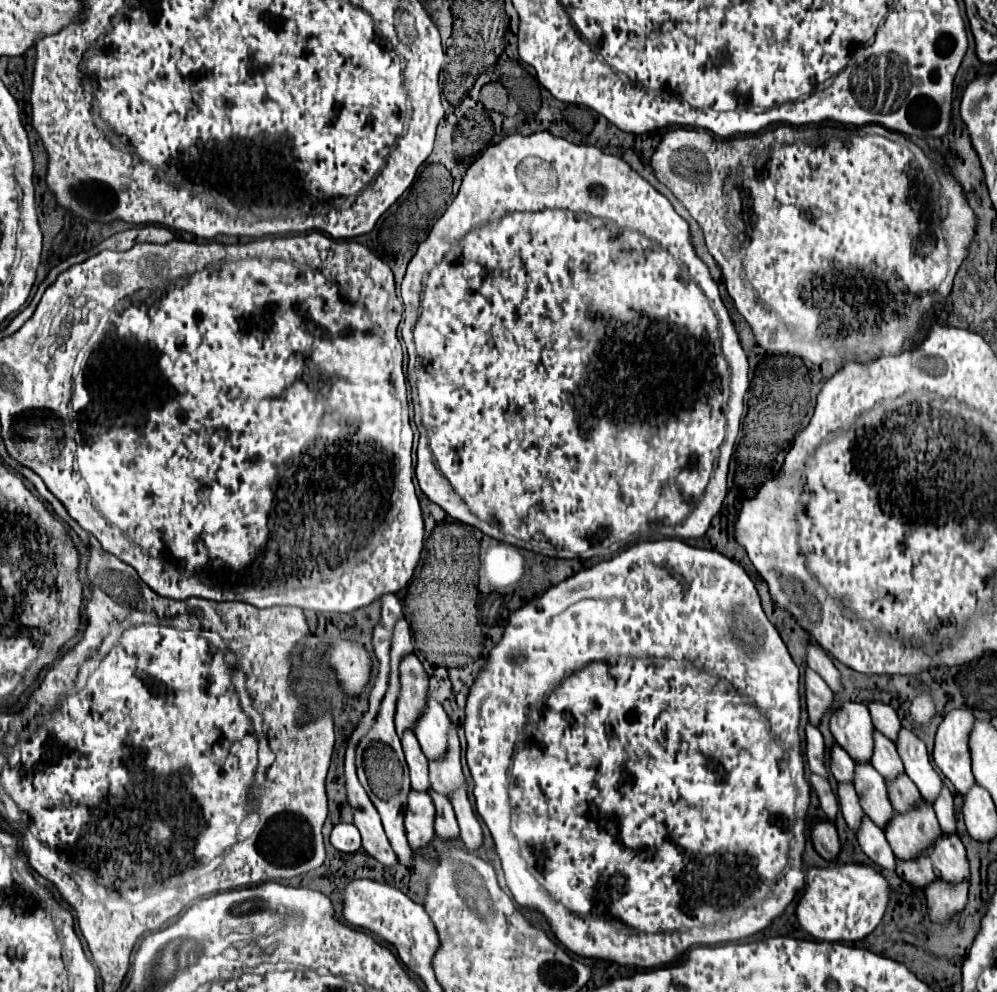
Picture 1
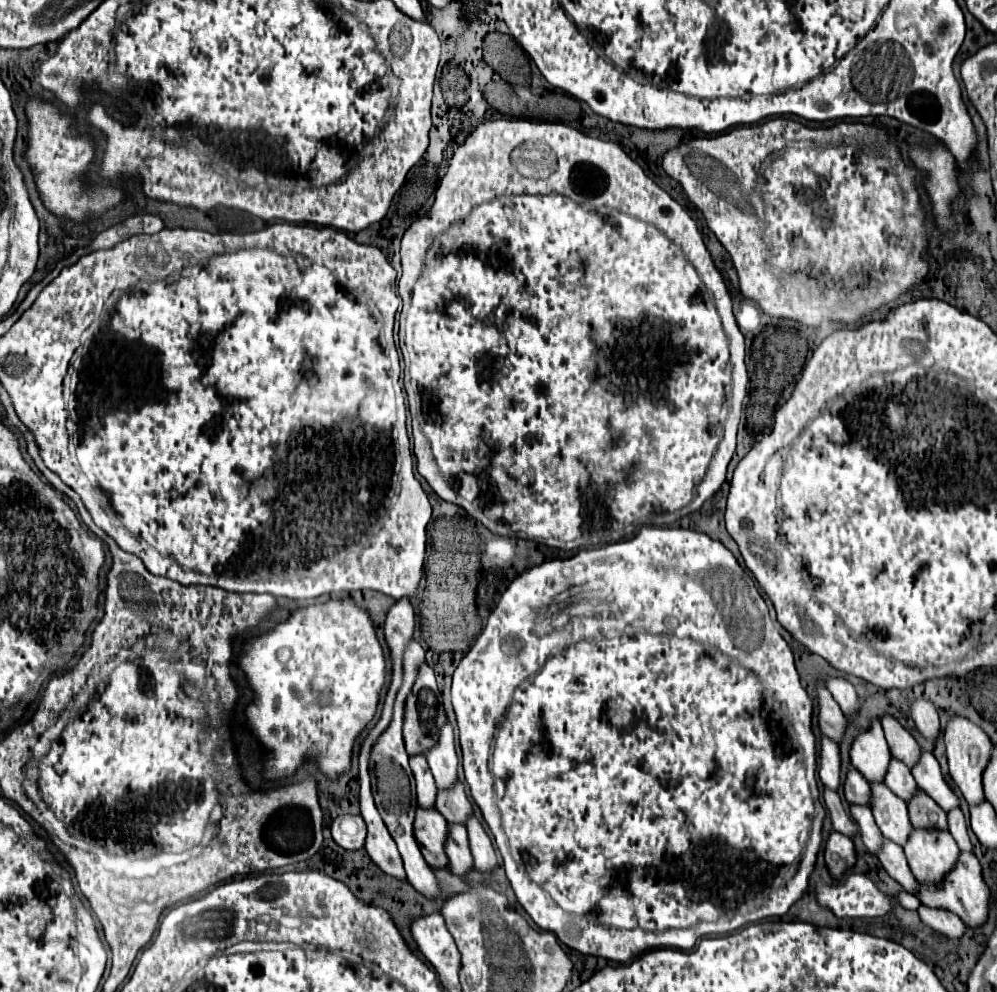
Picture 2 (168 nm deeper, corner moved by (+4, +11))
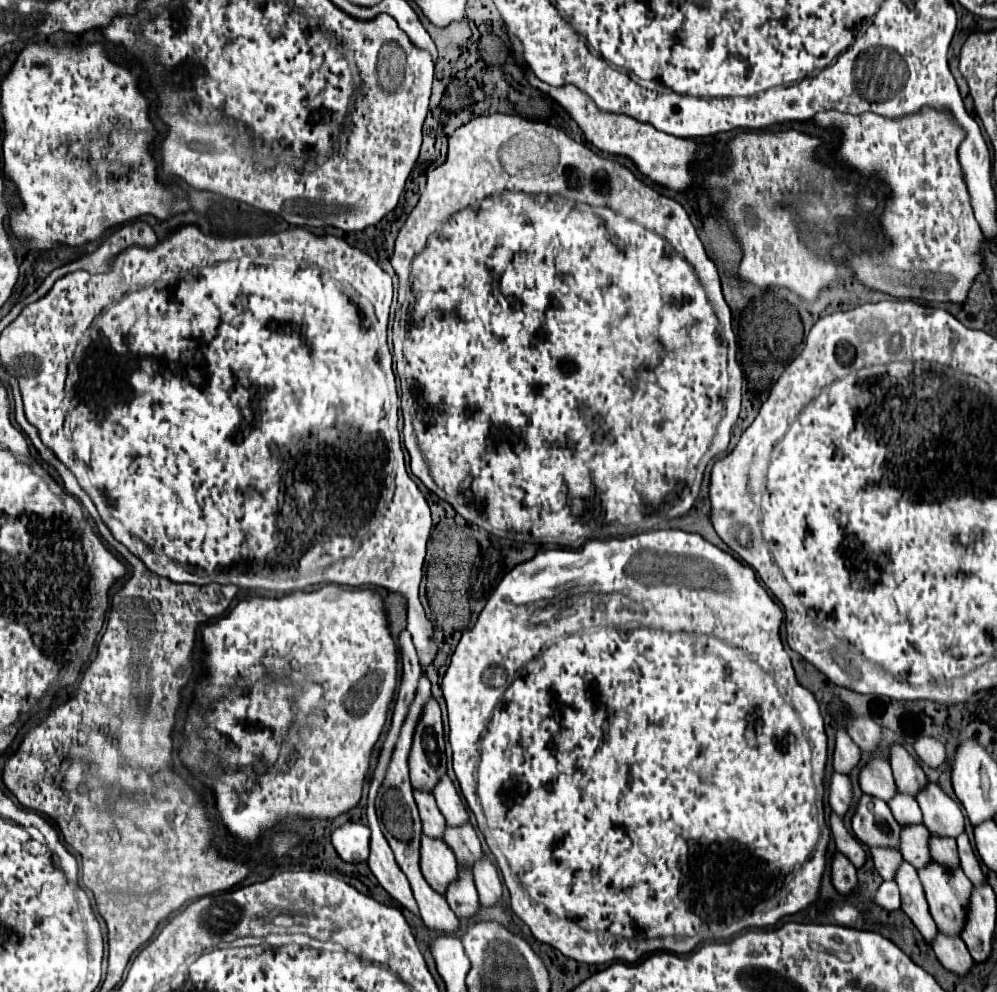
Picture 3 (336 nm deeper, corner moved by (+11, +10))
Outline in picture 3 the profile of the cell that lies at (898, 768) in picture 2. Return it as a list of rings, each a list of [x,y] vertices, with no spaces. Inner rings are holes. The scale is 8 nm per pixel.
[[[896,792],[896,796],[892,800],[888,800],[888,806],[894,814],[894,818],[902,824],[902,822],[912,822],[912,824],[920,824],[922,822],[922,814],[918,808],[918,802],[914,796],[904,794],[904,792]]]

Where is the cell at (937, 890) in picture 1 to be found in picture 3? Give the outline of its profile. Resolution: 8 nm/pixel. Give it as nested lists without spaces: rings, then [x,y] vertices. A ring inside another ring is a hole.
[[[938,932],[936,938],[932,940],[932,948],[934,948],[934,954],[940,960],[940,964],[946,970],[952,970],[954,974],[966,974],[974,964],[972,956],[960,936],[950,936],[950,934]]]

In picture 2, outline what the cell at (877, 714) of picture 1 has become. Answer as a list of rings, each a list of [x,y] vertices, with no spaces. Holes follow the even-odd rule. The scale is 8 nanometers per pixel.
[[[885,715],[881,719],[881,725],[883,725],[883,731],[885,731],[885,737],[887,737],[887,743],[889,743],[889,749],[891,749],[891,755],[897,759],[897,761],[903,761],[909,769],[915,767],[915,761],[919,761],[919,745],[917,741],[909,735],[907,729],[903,729],[891,715]]]

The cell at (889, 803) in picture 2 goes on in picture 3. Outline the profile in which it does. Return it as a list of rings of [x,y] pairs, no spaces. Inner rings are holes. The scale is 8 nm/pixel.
[[[902,824],[900,826],[900,854],[914,868],[928,862],[928,828],[924,824]]]

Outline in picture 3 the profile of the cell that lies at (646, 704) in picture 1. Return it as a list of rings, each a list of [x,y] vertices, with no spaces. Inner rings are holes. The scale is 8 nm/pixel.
[[[679,529],[654,530],[652,534],[642,532],[612,540],[590,540],[580,550],[540,552],[532,560],[512,568],[502,578],[476,624],[462,634],[444,674],[442,690],[450,718],[452,766],[462,796],[504,876],[504,884],[510,890],[512,910],[524,920],[524,924],[528,924],[536,940],[546,942],[564,956],[586,964],[636,962],[642,954],[658,950],[676,954],[692,952],[700,938],[702,942],[724,940],[750,926],[772,926],[782,916],[796,914],[816,900],[820,874],[826,868],[824,850],[827,850],[831,838],[824,812],[823,817],[817,817],[819,798],[824,794],[822,784],[828,740],[816,700],[808,694],[808,690],[802,686],[798,688],[790,656],[780,642],[780,622],[782,610],[760,586],[756,574],[748,566],[706,542],[702,536]],[[674,570],[680,574],[676,576]],[[562,612],[570,614],[564,616]],[[756,662],[760,666],[756,666]],[[476,722],[484,722],[484,734],[480,734],[480,762],[476,762]],[[817,818],[819,823],[824,823],[824,833],[819,841]],[[682,836],[688,846],[684,862]],[[816,842],[817,847],[814,848]],[[804,864],[808,872],[804,870]],[[512,874],[516,878],[512,878]]]

